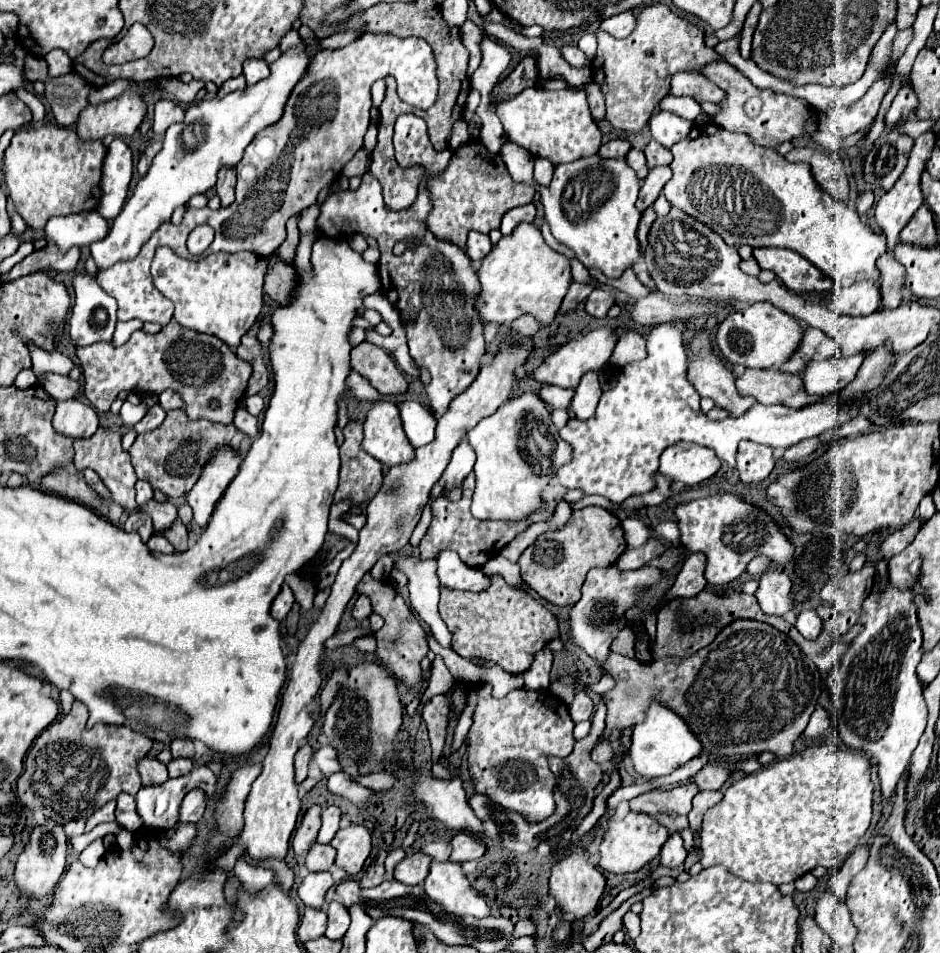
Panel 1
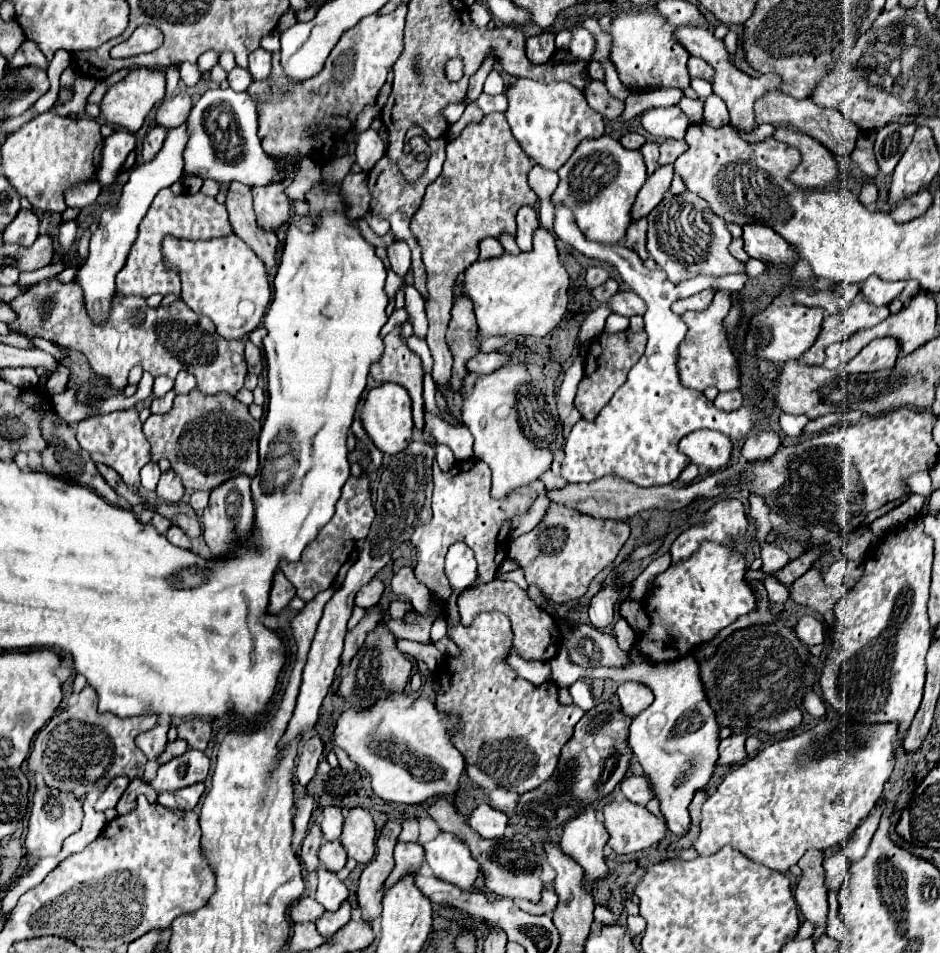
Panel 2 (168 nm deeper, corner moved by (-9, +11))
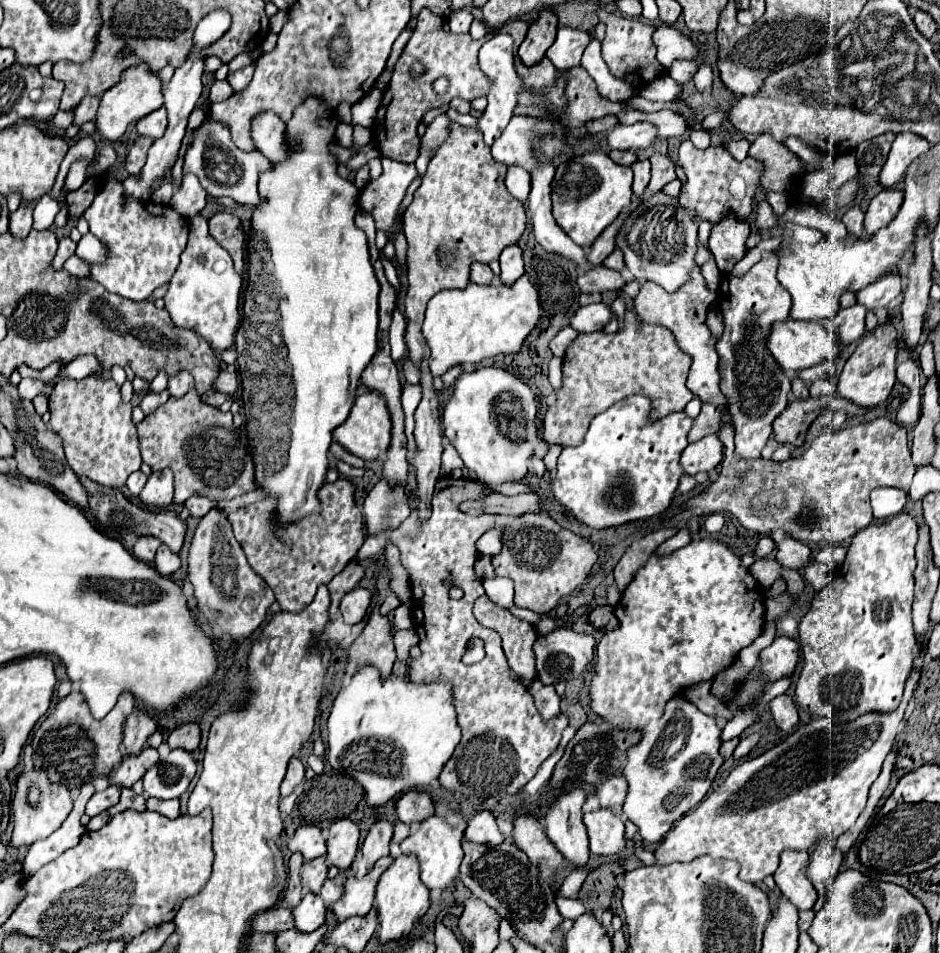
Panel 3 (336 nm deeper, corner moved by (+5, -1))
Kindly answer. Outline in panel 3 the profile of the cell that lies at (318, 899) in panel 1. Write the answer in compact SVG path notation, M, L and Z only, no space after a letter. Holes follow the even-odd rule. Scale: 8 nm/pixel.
M306 894L294 908L294 924L298 932L312 932L326 920L326 904L318 894Z

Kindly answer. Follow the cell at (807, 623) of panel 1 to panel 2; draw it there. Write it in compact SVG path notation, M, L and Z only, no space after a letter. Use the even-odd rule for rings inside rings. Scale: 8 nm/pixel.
M802 616L794 630L806 646L814 646L814 644L824 642L824 624L814 616Z

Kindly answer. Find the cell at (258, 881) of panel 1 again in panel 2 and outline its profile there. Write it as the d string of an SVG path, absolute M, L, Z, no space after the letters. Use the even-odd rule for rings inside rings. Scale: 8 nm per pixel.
M308 793L304 798L297 802L297 810L293 818L294 834L292 839L292 847L299 853L301 844L309 830L309 819L314 808L314 800Z

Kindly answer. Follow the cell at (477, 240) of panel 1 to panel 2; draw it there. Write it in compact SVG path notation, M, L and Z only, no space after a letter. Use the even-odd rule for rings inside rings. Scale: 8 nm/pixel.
M484 238L480 242L480 260L486 260L486 258L494 258L494 256L500 256L504 252L502 244L496 240L496 238Z

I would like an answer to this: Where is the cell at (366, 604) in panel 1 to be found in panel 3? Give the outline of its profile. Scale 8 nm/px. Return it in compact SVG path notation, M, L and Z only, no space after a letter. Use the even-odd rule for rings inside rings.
M356 586L354 590L350 590L340 602L340 612L344 616L344 622L346 624L358 624L366 616L370 600L372 600L370 590L366 590L362 586Z

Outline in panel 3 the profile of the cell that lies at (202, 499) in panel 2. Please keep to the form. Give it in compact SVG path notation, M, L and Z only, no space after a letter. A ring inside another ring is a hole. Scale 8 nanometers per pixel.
M192 496L190 500L186 500L186 504L184 504L188 510L190 510L190 514L192 516L196 516L196 518L202 518L202 516L206 516L208 514L208 510L210 508L218 508L218 502L214 502L214 500L208 500L208 498L204 498L204 496Z

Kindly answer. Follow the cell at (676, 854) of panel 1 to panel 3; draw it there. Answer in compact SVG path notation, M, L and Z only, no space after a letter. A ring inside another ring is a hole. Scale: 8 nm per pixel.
M680 694L666 704L664 716L658 722L646 724L642 732L642 742L628 750L628 760L622 770L628 780L622 812L638 826L646 842L660 842L674 822L694 808L710 790L724 764L718 752L722 728Z

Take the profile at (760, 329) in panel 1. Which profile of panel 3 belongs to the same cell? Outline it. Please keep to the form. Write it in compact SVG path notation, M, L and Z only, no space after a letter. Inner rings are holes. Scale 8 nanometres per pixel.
M786 320L774 324L774 330L768 338L768 350L776 358L776 362L782 366L784 372L788 370L804 370L810 366L816 366L828 358L838 358L840 352L840 338L836 332L828 330L820 322L798 322L798 320Z

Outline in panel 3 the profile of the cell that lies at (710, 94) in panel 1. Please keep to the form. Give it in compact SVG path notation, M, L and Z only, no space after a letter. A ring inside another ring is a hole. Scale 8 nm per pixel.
M678 60L668 68L668 76L674 78L678 84L684 84L688 80L694 78L694 74L698 72L698 60Z

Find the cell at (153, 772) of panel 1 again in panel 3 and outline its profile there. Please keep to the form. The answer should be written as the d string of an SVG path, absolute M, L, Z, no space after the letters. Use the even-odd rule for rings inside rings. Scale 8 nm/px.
M134 710L126 718L124 726L124 748L128 754L138 754L146 746L146 738L156 732L156 722L142 710Z

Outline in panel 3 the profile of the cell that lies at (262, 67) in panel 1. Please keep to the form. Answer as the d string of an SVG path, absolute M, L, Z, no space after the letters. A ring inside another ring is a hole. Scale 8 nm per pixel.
M250 64L250 66L242 68L242 70L230 72L226 80L228 80L228 82L230 82L230 86L234 88L234 92L240 92L240 90L244 90L244 88L250 84L252 74L254 74L254 64Z

